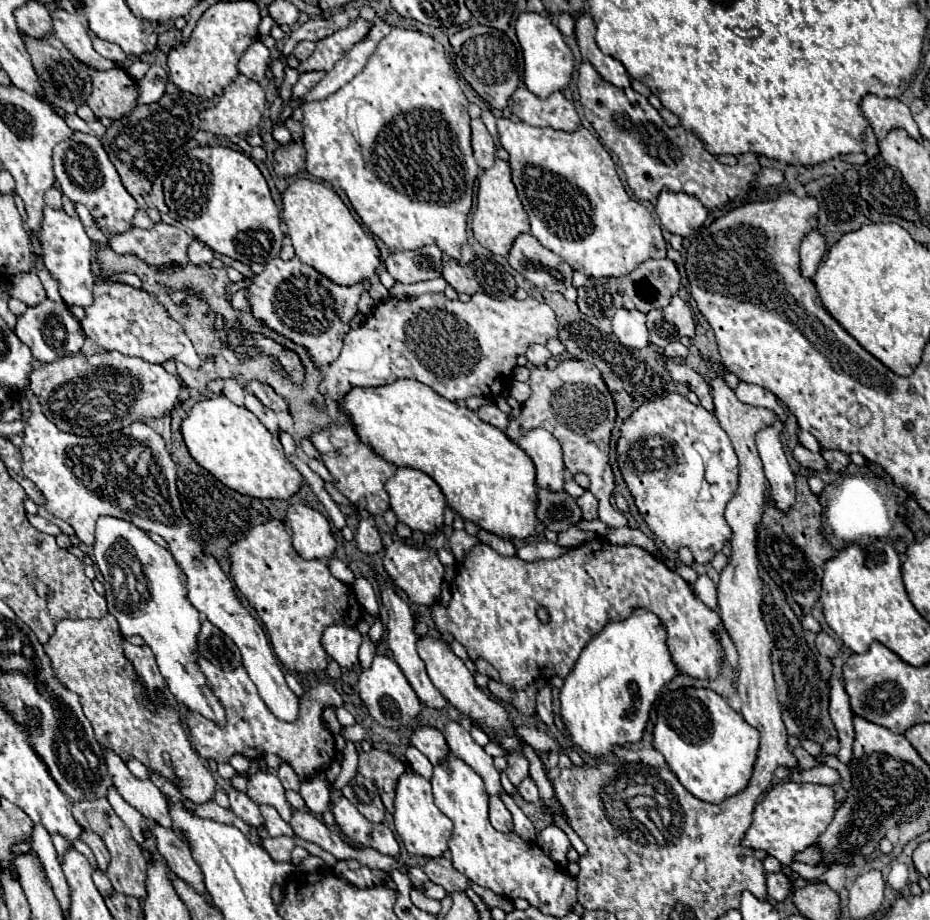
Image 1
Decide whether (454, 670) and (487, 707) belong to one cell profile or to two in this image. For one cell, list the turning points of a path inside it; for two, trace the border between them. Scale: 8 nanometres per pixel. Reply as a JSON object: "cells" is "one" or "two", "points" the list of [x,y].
{"cells":"one","points":[[471,687]]}

